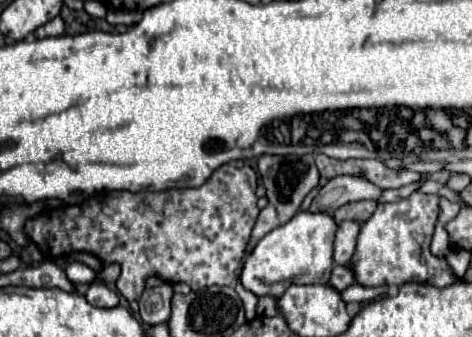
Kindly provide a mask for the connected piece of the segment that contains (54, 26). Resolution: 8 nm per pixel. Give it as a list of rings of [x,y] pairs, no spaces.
[[[57,16],[53,20],[49,20],[45,26],[39,26],[35,30],[35,36],[37,38],[45,38],[45,36],[61,36],[65,32],[65,26],[63,26],[63,20]]]

